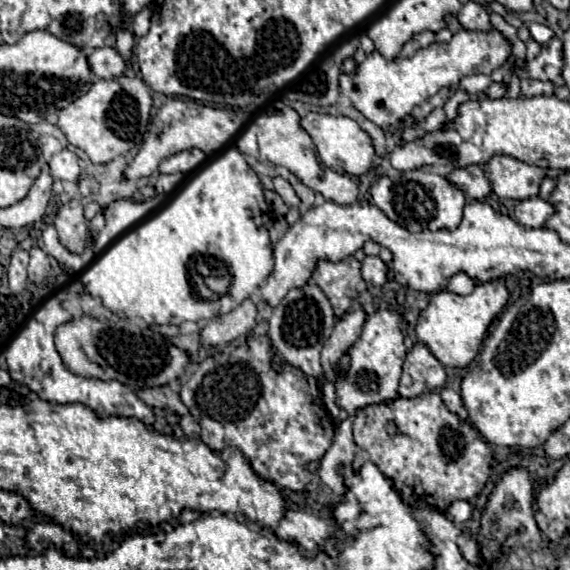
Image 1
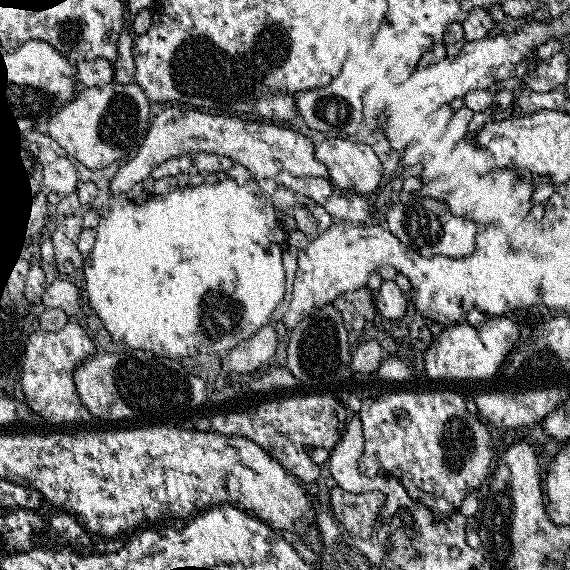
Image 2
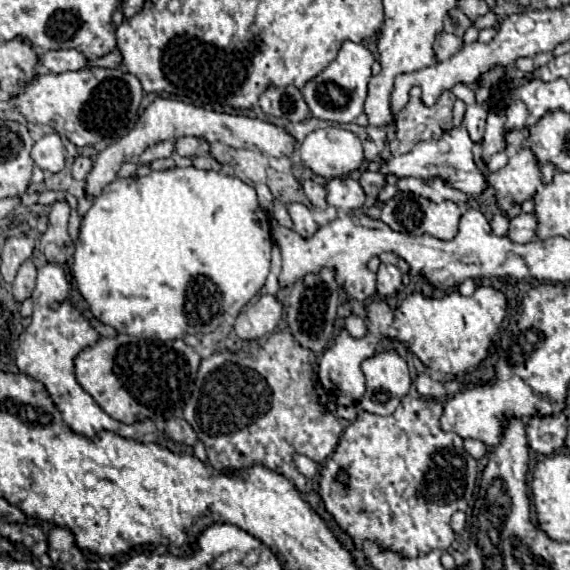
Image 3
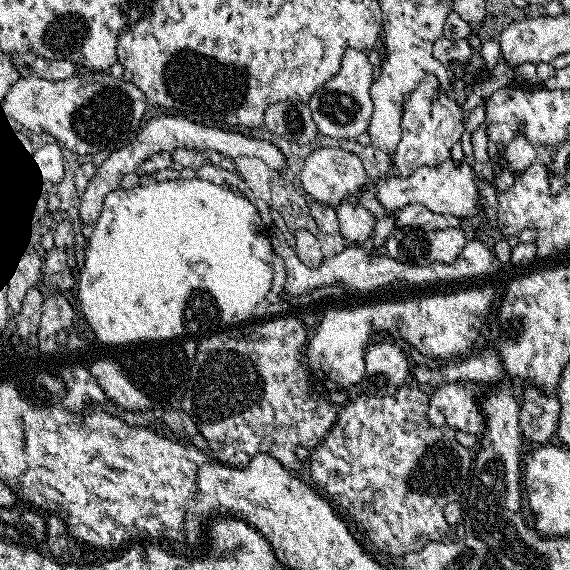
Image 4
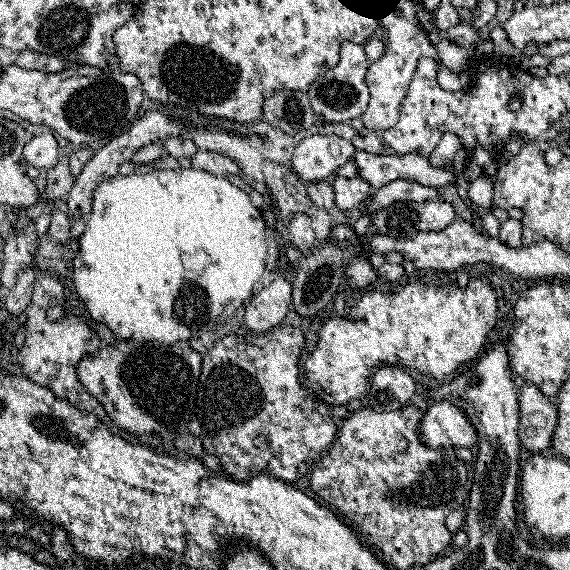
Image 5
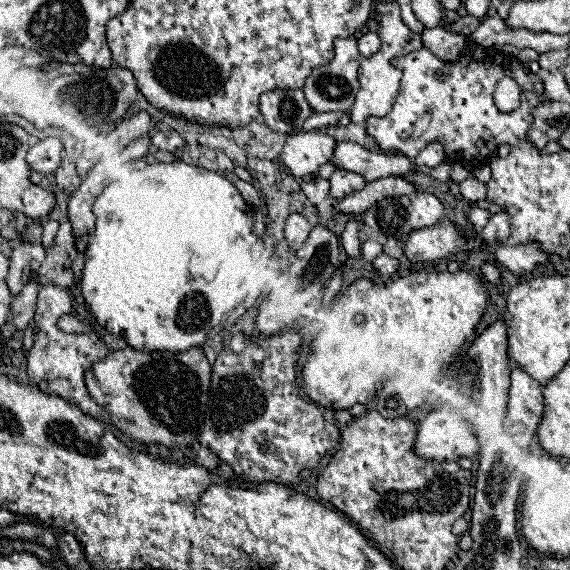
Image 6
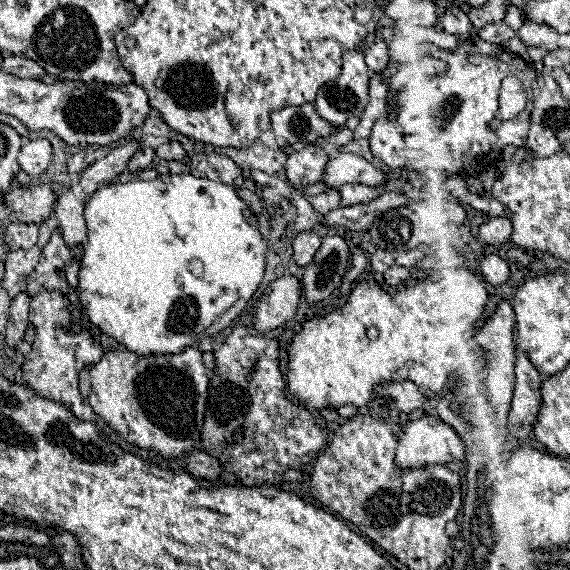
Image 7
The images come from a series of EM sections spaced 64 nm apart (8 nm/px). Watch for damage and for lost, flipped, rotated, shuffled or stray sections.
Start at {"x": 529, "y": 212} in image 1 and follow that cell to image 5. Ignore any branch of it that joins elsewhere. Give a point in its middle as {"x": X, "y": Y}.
{"x": 511, "y": 233}

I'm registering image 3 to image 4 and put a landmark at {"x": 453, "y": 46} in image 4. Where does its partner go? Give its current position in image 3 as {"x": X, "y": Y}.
{"x": 451, "y": 37}

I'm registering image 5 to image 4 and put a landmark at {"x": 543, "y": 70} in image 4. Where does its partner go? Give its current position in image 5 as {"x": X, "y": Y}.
{"x": 540, "y": 58}

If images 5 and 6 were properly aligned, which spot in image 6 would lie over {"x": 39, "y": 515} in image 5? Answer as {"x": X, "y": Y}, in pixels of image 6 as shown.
{"x": 46, "y": 521}

